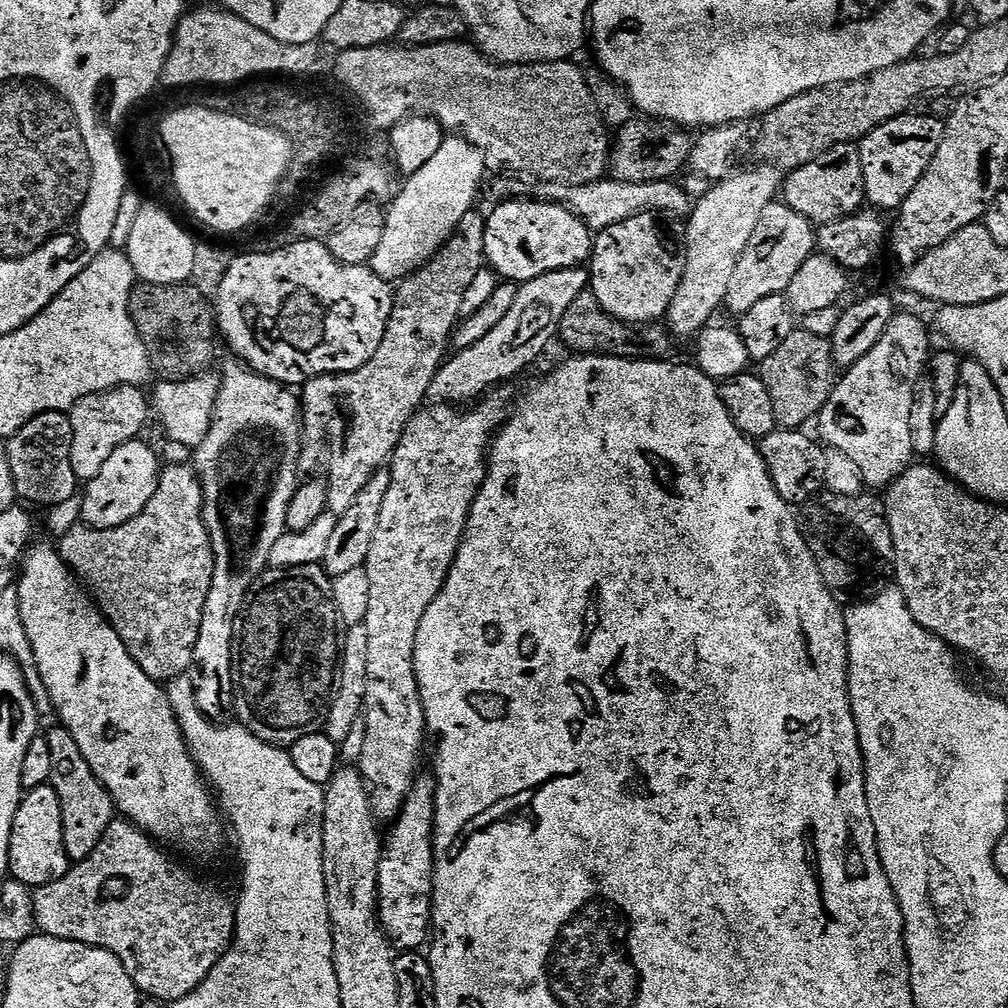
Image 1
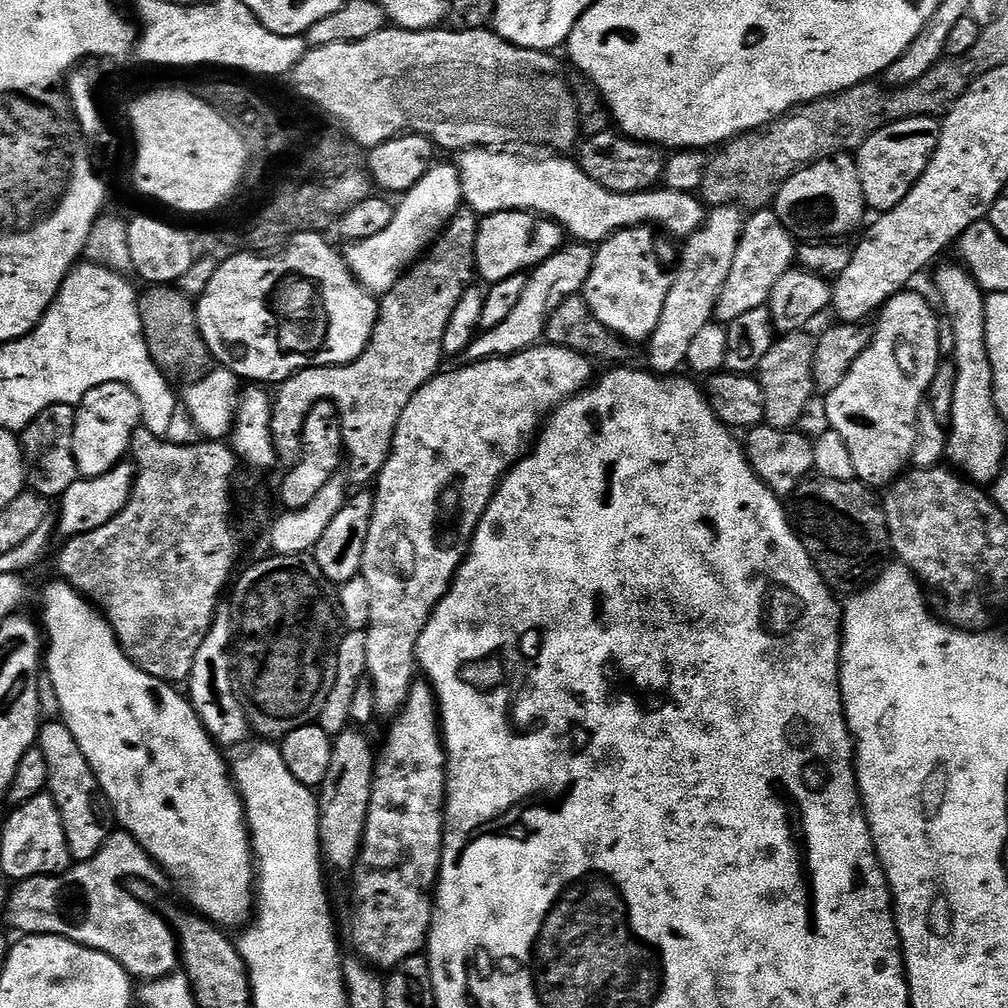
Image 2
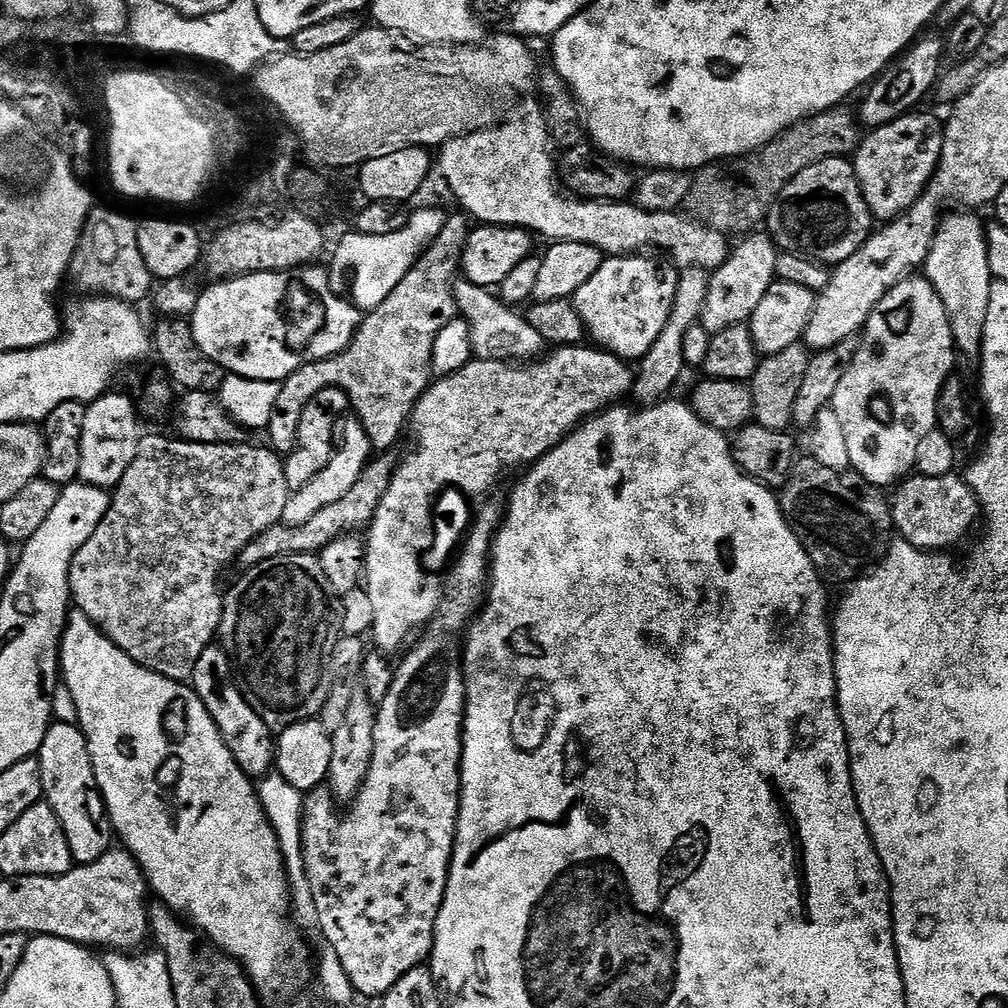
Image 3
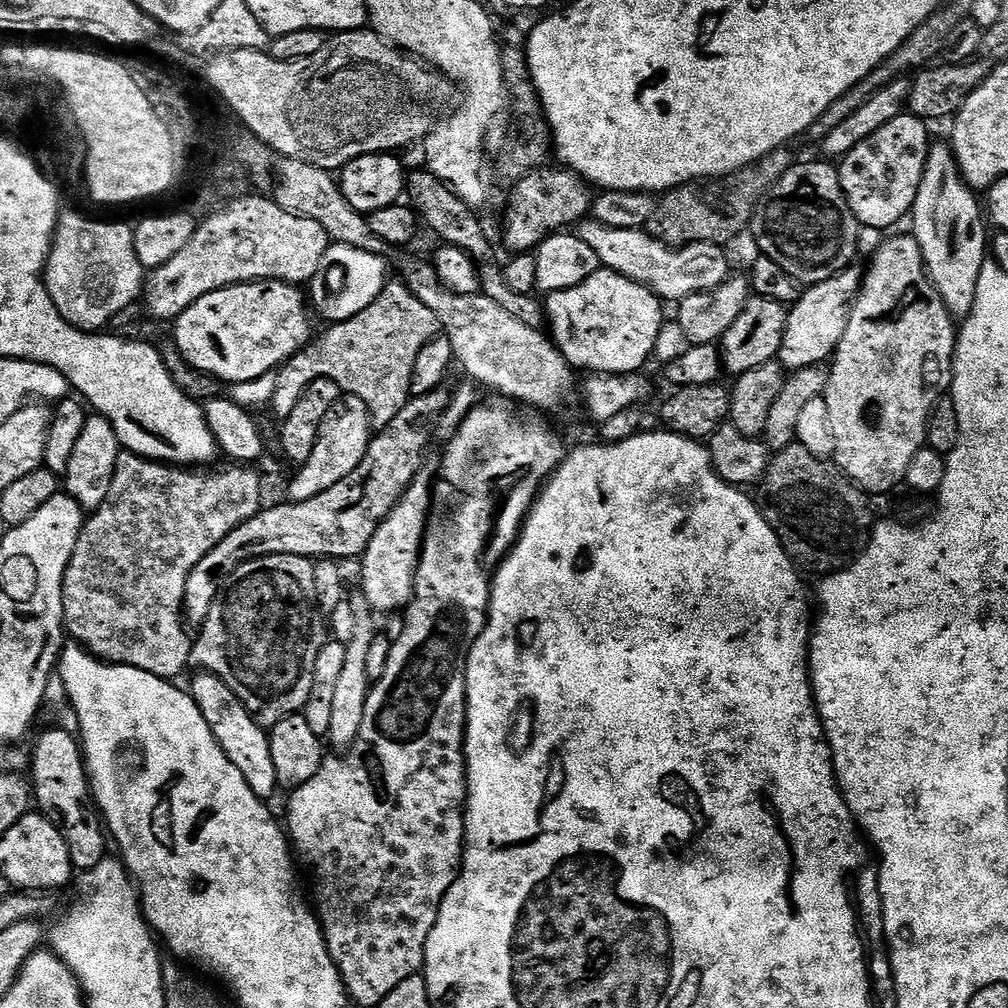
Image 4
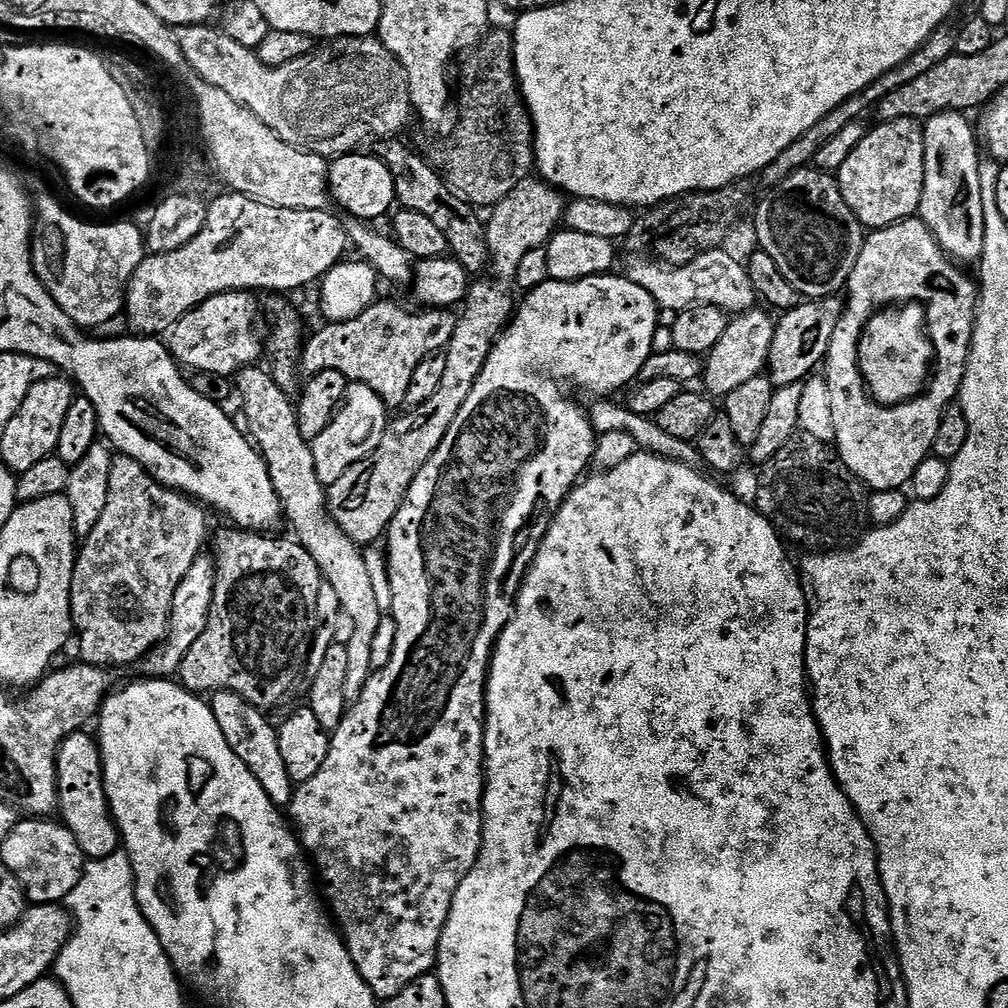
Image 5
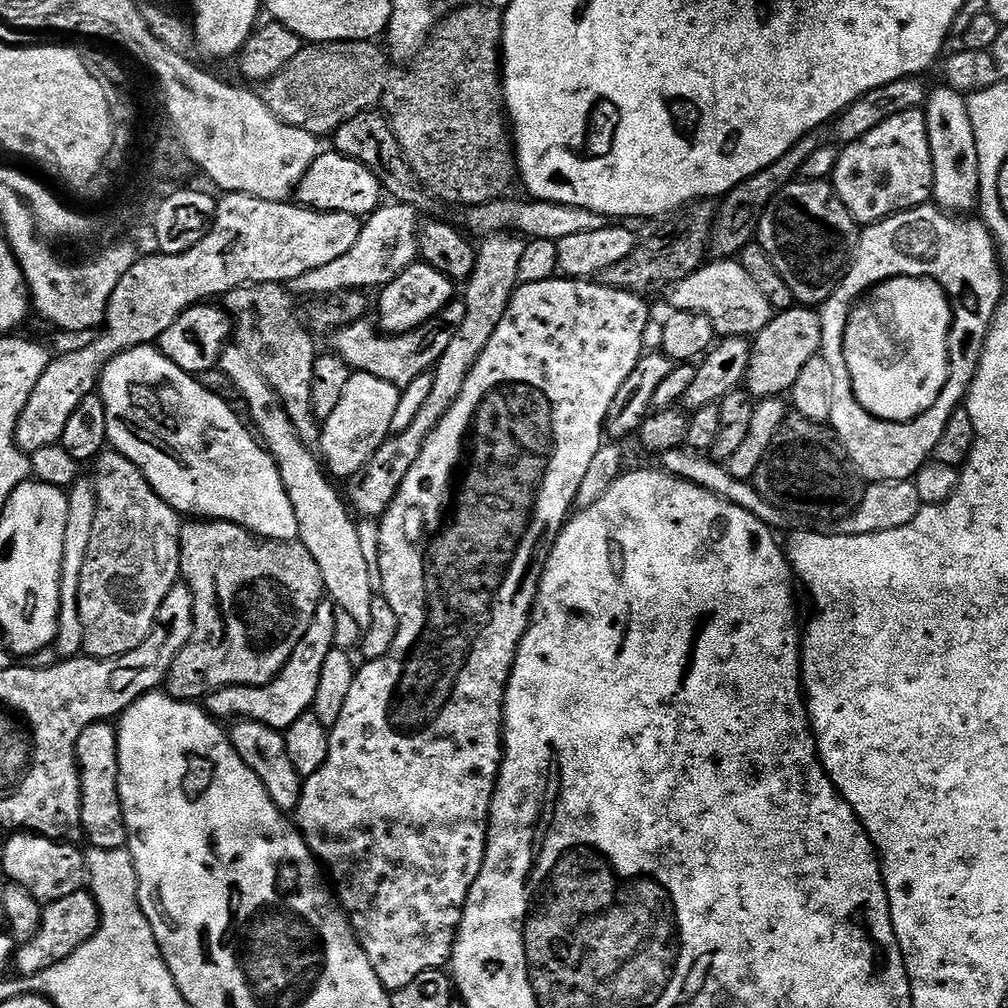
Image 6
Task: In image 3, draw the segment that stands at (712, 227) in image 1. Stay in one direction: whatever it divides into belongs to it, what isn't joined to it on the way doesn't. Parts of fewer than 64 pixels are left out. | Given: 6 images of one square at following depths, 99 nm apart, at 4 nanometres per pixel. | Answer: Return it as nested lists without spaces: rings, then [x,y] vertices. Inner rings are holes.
[[[700,266],[685,268],[679,273],[676,281],[676,297],[670,318],[667,319],[666,326],[663,327],[657,341],[639,361],[630,393],[631,399],[634,398],[635,400],[633,401],[635,405],[652,407],[661,402],[671,393],[669,391],[675,386],[683,370],[686,370],[684,355],[682,354],[682,341],[690,326],[699,321],[702,306],[706,302],[709,279],[709,273]]]

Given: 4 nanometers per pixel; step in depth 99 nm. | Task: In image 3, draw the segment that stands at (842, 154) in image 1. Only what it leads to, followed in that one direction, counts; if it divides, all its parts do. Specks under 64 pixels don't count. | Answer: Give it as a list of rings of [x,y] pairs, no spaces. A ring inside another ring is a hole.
[[[842,156],[806,166],[778,194],[766,221],[767,235],[781,253],[792,253],[825,266],[835,266],[850,258],[873,231],[874,217],[860,189],[856,165]]]

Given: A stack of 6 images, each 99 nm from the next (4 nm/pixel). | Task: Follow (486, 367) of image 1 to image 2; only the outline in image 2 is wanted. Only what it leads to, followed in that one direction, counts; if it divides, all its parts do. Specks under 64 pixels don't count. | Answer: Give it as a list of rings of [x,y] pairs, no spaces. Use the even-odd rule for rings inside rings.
[[[568,242],[565,243],[564,247],[559,248],[553,256],[546,258],[546,262],[542,262],[537,268],[531,269],[528,285],[522,293],[521,300],[518,301],[518,306],[514,309],[514,314],[510,314],[510,318],[506,318],[506,322],[502,322],[498,327],[481,331],[468,348],[467,359],[475,362],[491,360],[494,356],[513,356],[516,352],[525,352],[532,345],[541,343],[542,337],[548,331],[548,323],[554,310],[558,310],[558,306],[562,306],[562,302],[566,302],[566,298],[577,295],[583,289],[586,278],[590,278],[590,270],[594,266],[595,257],[595,251],[589,245],[583,242]]]

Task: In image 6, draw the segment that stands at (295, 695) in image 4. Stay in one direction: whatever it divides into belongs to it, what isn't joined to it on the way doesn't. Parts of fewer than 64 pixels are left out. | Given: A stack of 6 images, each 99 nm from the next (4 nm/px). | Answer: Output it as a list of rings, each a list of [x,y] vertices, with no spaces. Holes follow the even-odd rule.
[[[196,518],[181,527],[180,575],[194,598],[194,634],[190,634],[190,642],[186,642],[186,646],[182,646],[182,654],[178,654],[178,658],[174,658],[174,666],[170,666],[166,692],[174,700],[200,702],[207,698],[211,692],[216,692],[219,688],[226,686],[238,686],[239,684],[266,686],[269,684],[284,669],[286,662],[290,662],[290,654],[294,654],[294,650],[298,646],[298,642],[302,642],[306,630],[310,630],[310,622],[314,622],[314,614],[326,596],[322,572],[306,546],[296,540],[266,540],[225,520]]]

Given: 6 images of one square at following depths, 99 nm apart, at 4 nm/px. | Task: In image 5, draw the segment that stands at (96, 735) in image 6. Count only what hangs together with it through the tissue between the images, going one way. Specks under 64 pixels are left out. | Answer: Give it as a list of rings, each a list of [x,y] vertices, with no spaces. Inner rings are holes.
[[[88,730],[67,736],[60,743],[58,771],[62,805],[58,816],[64,827],[74,834],[85,857],[88,860],[97,860],[117,852],[121,847],[122,837],[116,821],[112,819],[112,807],[108,804],[108,795],[104,789],[104,759],[100,756],[97,737],[93,733],[91,736]]]

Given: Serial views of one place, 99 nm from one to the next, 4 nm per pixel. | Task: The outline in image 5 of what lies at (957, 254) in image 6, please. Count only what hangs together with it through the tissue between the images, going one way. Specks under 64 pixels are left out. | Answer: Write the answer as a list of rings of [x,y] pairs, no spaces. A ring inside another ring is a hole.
[[[909,218],[907,220],[899,220],[896,224],[889,224],[887,228],[877,228],[867,233],[864,241],[864,249],[862,254],[858,254],[858,262],[854,266],[854,270],[848,279],[848,286],[846,289],[846,303],[844,304],[844,312],[841,314],[841,320],[838,322],[834,338],[828,347],[828,354],[826,357],[826,379],[830,386],[830,406],[834,406],[834,426],[836,427],[836,439],[834,441],[835,447],[838,449],[840,456],[844,459],[844,464],[854,475],[860,479],[872,492],[881,492],[882,490],[894,490],[895,488],[903,489],[909,483],[914,474],[914,470],[918,470],[918,466],[922,466],[922,462],[930,455],[933,455],[932,447],[934,446],[934,438],[938,434],[938,422],[942,422],[942,414],[947,410],[948,405],[957,399],[960,384],[964,381],[964,371],[968,365],[968,352],[972,349],[972,336],[974,334],[974,326],[976,325],[976,309],[978,307],[978,284],[975,279],[972,280],[963,272],[961,265],[953,260],[940,244],[936,241],[935,236],[929,228],[924,225],[924,221],[919,218]],[[917,302],[926,303],[926,311],[928,314],[928,337],[931,340],[931,350],[928,355],[928,363],[934,373],[934,380],[929,381],[924,391],[920,395],[913,397],[912,400],[905,401],[904,404],[899,404],[897,401],[882,400],[876,396],[876,400],[868,394],[868,388],[862,384],[862,376],[864,376],[864,366],[858,364],[858,356],[854,358],[854,344],[856,344],[856,352],[858,352],[858,340],[865,340],[860,338],[858,330],[864,324],[868,310],[872,304],[876,304],[876,314],[888,310],[889,313],[895,312],[898,316],[905,315],[905,309],[913,308]]]

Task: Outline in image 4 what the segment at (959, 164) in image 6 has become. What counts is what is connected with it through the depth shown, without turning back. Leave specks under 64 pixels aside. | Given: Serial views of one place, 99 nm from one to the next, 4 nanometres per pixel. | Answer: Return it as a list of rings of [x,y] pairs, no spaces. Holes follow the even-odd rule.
[[[947,143],[939,144],[928,155],[928,169],[924,172],[924,182],[910,216],[911,219],[916,219],[915,237],[923,250],[924,261],[931,275],[945,280],[956,292],[972,294],[980,287],[986,261],[989,259],[990,224],[986,219],[981,197],[979,200],[975,196],[977,193],[973,186],[962,175],[953,149]]]

